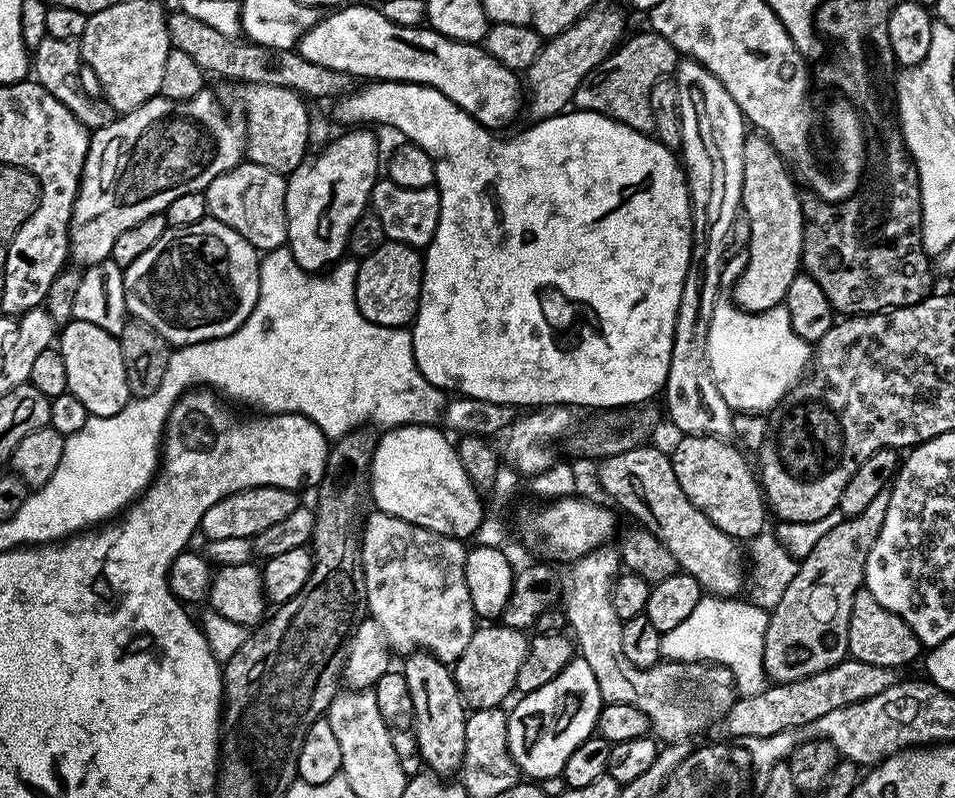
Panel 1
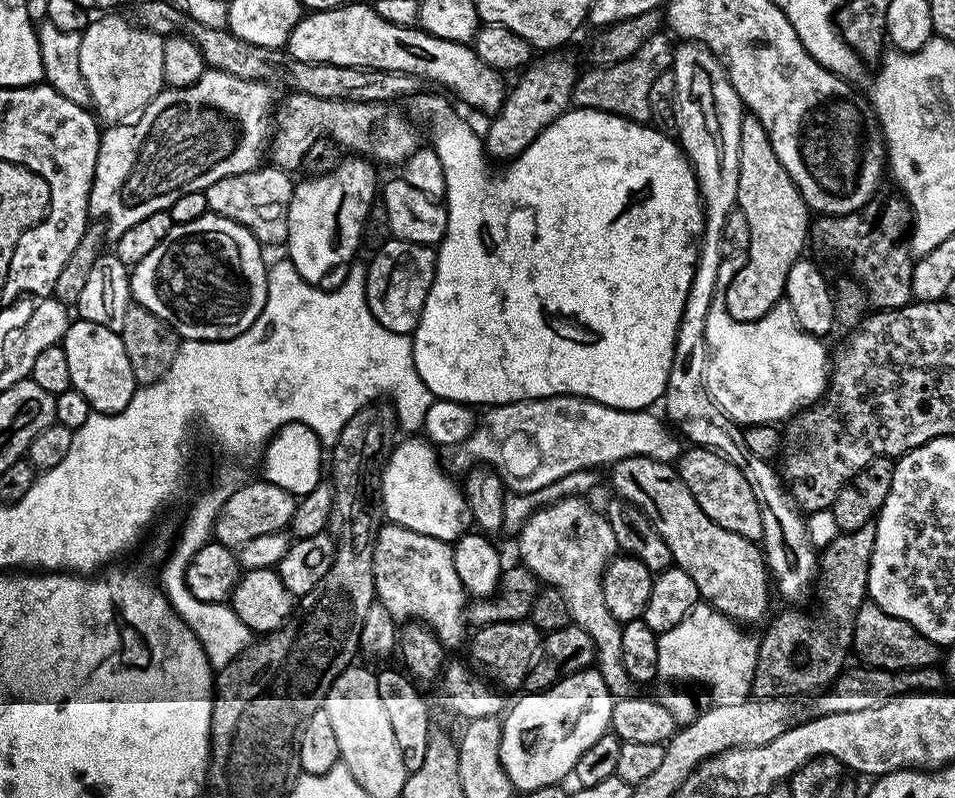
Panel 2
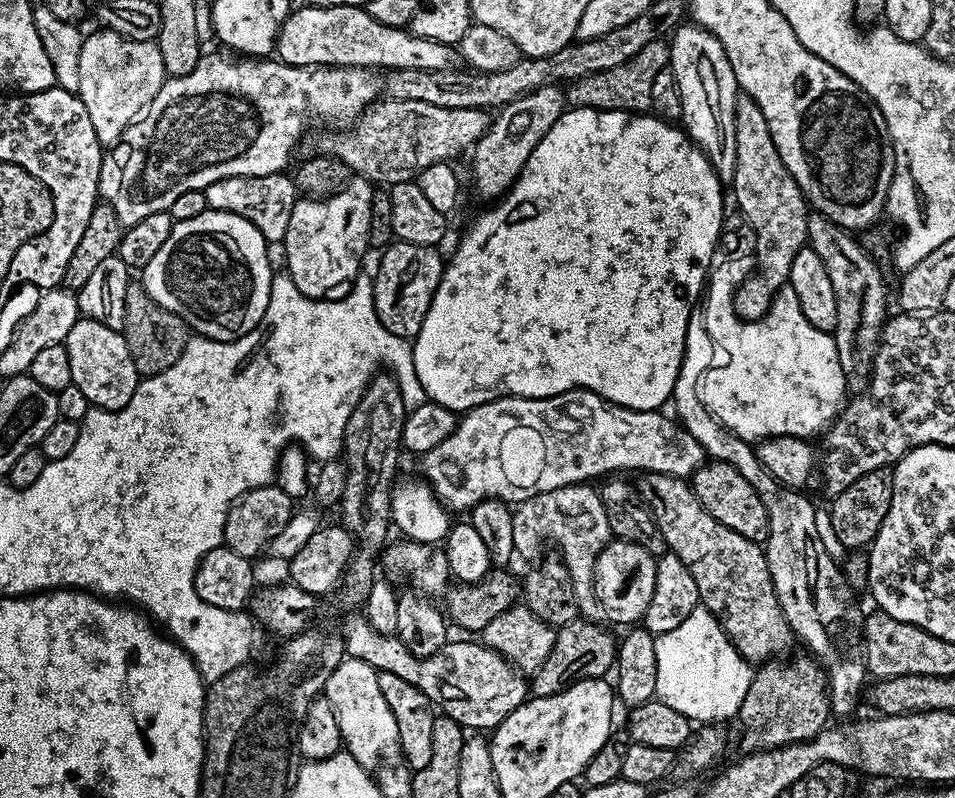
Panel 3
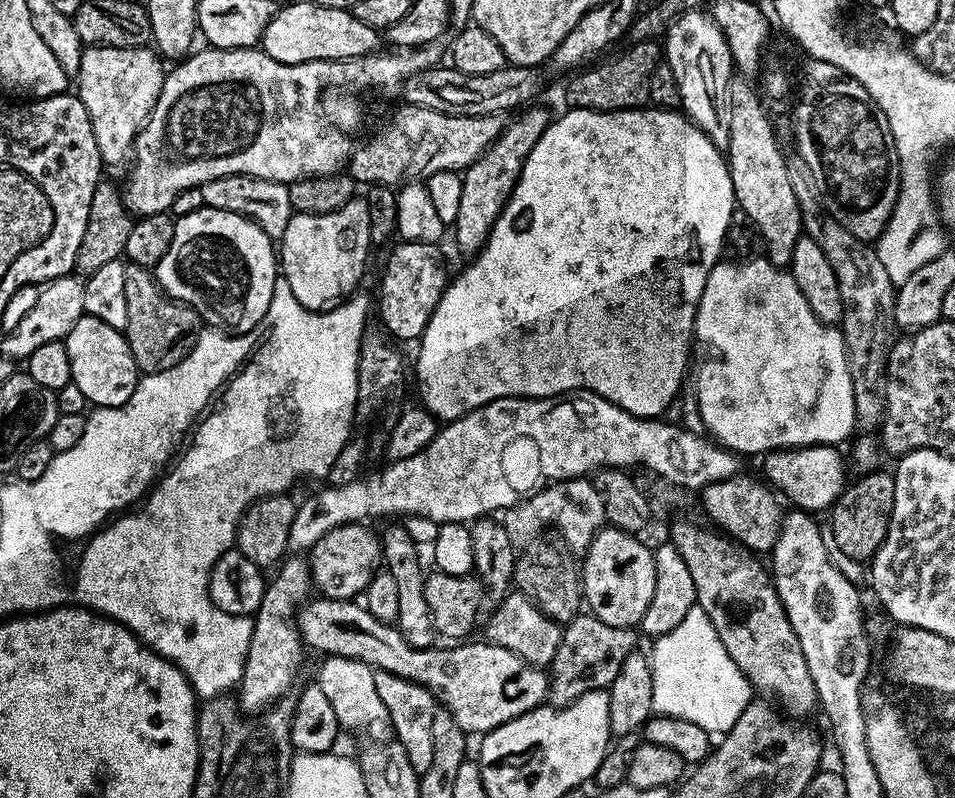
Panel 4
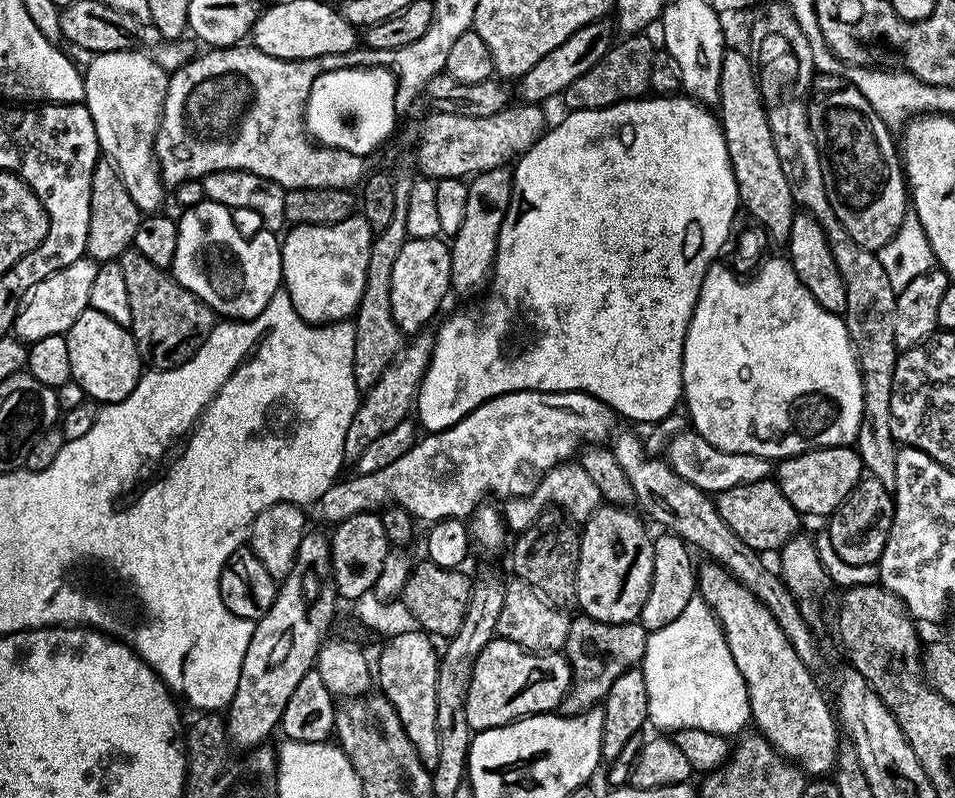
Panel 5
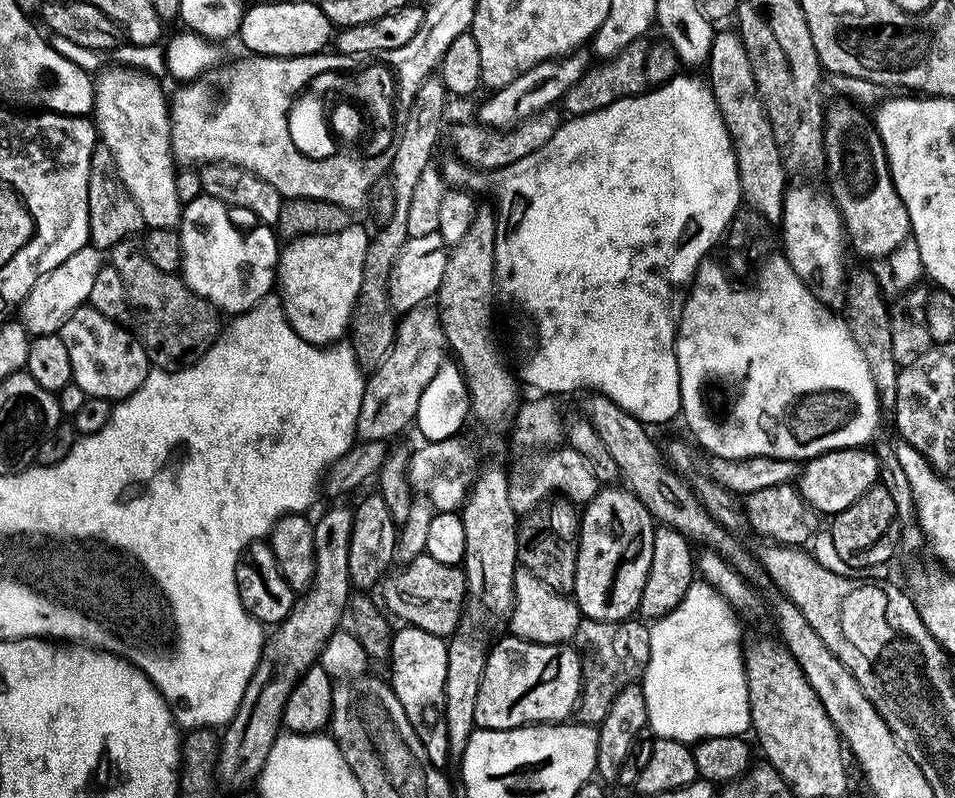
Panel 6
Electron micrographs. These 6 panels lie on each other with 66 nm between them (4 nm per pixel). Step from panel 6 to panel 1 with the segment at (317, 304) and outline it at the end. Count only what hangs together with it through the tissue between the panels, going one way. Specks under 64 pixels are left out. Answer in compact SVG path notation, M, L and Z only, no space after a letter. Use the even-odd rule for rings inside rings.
M360 126L348 130L337 137L331 144L311 157L310 163L299 164L297 168L287 173L286 179L286 218L288 219L287 248L292 256L302 266L304 272L320 274L329 266L335 265L348 252L348 235L358 222L358 218L369 207L372 198L372 187L376 184L378 173L382 168L382 152L376 145L375 131Z

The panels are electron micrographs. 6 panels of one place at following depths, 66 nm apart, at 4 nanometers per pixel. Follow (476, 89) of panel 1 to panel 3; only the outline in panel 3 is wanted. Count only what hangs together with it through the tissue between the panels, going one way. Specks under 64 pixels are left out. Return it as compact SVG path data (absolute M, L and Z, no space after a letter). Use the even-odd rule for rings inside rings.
M330 6L289 11L286 22L280 27L280 35L274 45L279 59L285 64L302 68L313 66L364 67L377 70L417 68L442 71L451 69L454 48L451 44L434 42L421 36L413 36L403 28L382 26L370 18L367 7Z

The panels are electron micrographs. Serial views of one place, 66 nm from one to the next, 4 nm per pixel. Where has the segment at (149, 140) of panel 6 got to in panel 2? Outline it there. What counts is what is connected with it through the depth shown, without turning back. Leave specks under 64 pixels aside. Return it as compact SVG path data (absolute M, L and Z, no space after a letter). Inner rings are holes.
M100 14L84 29L80 38L78 50L78 66L82 70L82 78L88 87L88 93L92 99L91 107L95 115L105 125L115 126L125 123L129 118L143 112L159 92L164 91L164 75L162 74L162 46L165 37L142 28L131 19L123 20L120 14Z

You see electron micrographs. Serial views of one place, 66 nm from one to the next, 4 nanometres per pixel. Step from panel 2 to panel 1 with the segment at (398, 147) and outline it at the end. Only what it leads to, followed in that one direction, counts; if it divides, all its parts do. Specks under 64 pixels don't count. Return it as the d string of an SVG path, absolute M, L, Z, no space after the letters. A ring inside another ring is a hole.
M241 83L235 87L236 96L244 110L242 119L247 128L246 156L258 166L287 174L305 163L307 142L307 103L288 87Z

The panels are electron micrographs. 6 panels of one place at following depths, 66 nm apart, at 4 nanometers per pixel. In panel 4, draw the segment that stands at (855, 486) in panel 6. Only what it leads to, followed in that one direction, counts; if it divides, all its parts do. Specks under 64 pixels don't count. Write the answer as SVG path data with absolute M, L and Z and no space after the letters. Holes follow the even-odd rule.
M809 444L807 448L763 453L763 479L773 489L779 490L782 496L784 491L783 499L788 499L797 509L809 514L817 514L823 508L824 511L831 509L846 487L844 460L840 457L840 451L839 447L830 444Z

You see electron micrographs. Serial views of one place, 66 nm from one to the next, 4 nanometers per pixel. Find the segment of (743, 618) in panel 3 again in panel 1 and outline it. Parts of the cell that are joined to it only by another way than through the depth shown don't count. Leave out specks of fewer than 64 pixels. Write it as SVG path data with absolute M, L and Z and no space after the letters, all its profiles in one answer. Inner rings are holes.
M643 446L623 448L618 454L603 457L598 467L600 488L613 500L611 503L621 513L629 512L639 527L650 530L650 534L674 554L677 565L700 583L705 593L736 598L745 591L746 568L744 572L740 565L741 545L718 530L718 526L714 526L714 522L710 522L710 518L682 494L682 486L678 486L678 478L674 478L672 458L667 451Z

